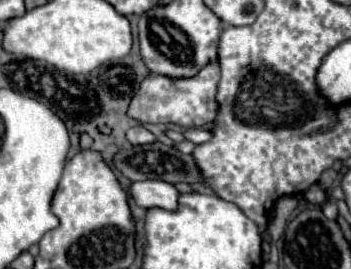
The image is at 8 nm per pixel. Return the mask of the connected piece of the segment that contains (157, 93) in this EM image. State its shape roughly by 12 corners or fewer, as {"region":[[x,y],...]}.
{"region":[[219,59],[193,77],[151,73],[127,115],[183,129],[211,125]]}

